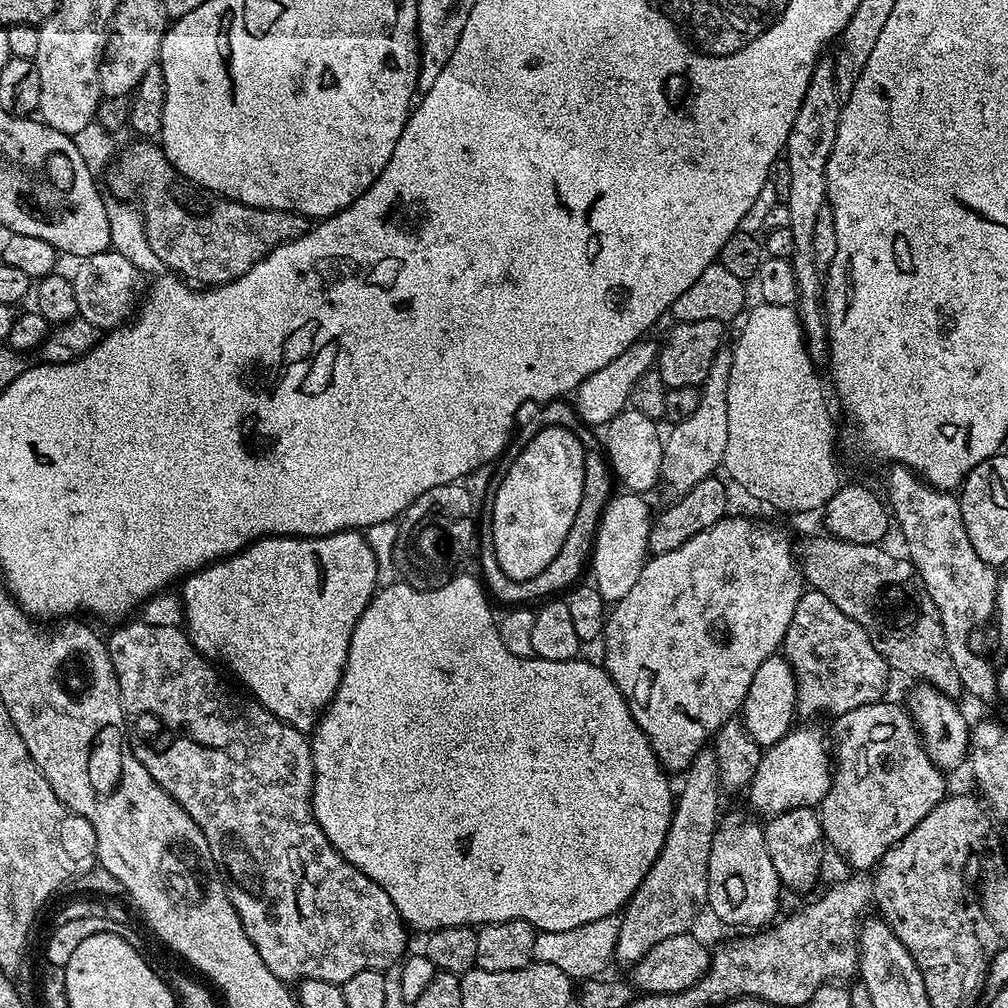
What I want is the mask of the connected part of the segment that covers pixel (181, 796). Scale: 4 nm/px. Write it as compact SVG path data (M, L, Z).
M135 622L136 624L124 624L121 628L116 628L112 632L112 637L107 637L108 653L110 654L110 662L114 666L114 674L118 682L118 690L120 691L120 705L124 711L124 722L126 725L126 735L128 737L128 746L132 749L133 754L138 758L138 762L142 762L142 766L146 766L146 770L150 774L150 778L154 778L154 782L158 782L158 786L162 786L162 790L166 790L175 800L180 803L182 810L186 810L186 814L190 814L190 818L194 818L194 822L198 824L202 830L202 834L206 838L206 842L212 851L213 861L222 873L223 879L226 881L228 896L232 900L234 910L238 914L238 918L242 922L242 926L246 930L246 934L250 938L250 942L254 944L258 950L258 954L262 958L262 962L266 962L269 968L277 978L285 982L299 982L302 980L321 980L322 982L330 982L343 986L347 980L354 978L354 974L358 974L362 970L383 970L390 965L397 963L405 955L404 947L408 944L409 933L406 931L406 925L403 918L398 914L398 910L394 906L394 902L390 902L390 894L386 894L386 890L382 890L382 886L378 886L378 882L374 882L370 878L366 878L366 874L362 874L354 866L350 866L350 862L346 862L342 858L342 854L338 854L338 850L334 850L334 846L326 838L326 834L322 834L322 830L318 826L318 822L312 813L312 783L314 782L314 768L312 766L312 745L309 737L298 729L290 726L286 722L282 722L274 714L270 714L270 710L262 707L257 700L239 696L236 692L231 692L226 685L220 684L220 676L215 672L213 665L209 663L205 657L201 656L192 641L189 640L185 631L182 631L177 626L150 626L143 622Z

